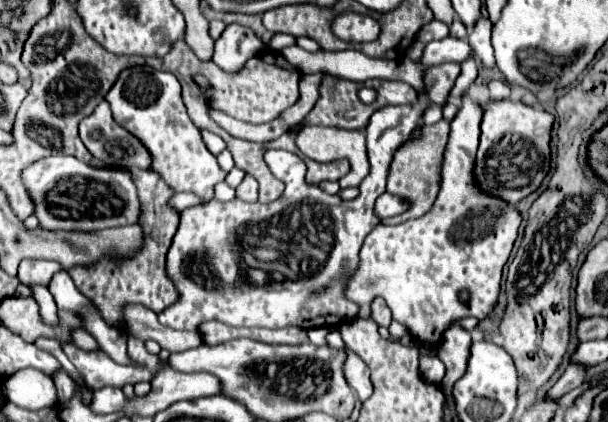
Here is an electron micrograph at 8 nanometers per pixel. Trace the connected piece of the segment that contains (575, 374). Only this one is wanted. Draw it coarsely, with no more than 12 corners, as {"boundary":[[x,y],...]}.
{"boundary":[[568,365],[548,389],[546,401],[558,401],[566,391],[582,385],[584,367]]}

